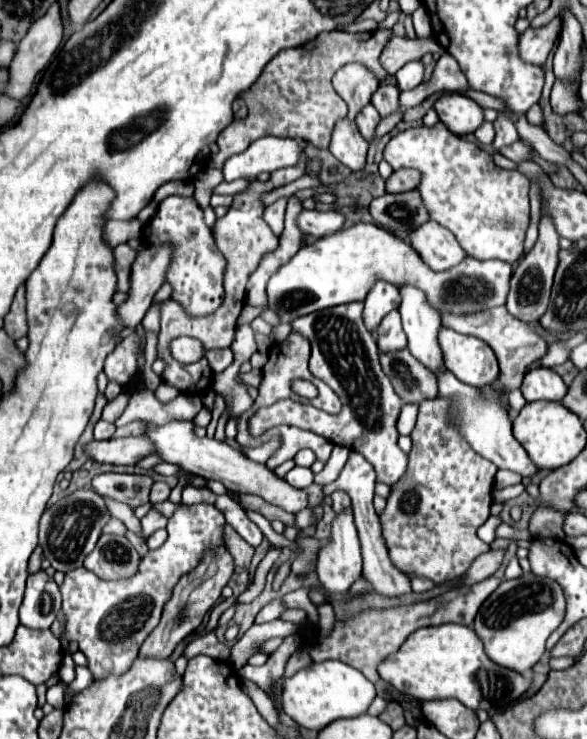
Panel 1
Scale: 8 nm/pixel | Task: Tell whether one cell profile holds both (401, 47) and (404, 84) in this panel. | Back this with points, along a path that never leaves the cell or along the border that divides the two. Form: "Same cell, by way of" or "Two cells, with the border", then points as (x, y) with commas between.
Two cells, with the border (395, 76), (397, 74), (397, 71), (399, 71), (401, 67), (404, 67), (407, 63), (410, 63), (412, 60), (417, 60), (420, 58), (425, 59)

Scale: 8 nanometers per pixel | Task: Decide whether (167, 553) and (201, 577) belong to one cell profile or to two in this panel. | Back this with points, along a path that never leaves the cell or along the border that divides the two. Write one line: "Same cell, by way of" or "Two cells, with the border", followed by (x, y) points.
Two cells, with the border (168, 602), (172, 597), (175, 585), (181, 577), (188, 575), (193, 569), (196, 569), (203, 562), (208, 552), (214, 552), (214, 550), (225, 546)

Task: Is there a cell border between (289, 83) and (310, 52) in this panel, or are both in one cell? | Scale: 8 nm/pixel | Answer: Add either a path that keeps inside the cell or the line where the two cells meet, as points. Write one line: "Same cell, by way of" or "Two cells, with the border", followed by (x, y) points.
Same cell, by way of (300, 68)

